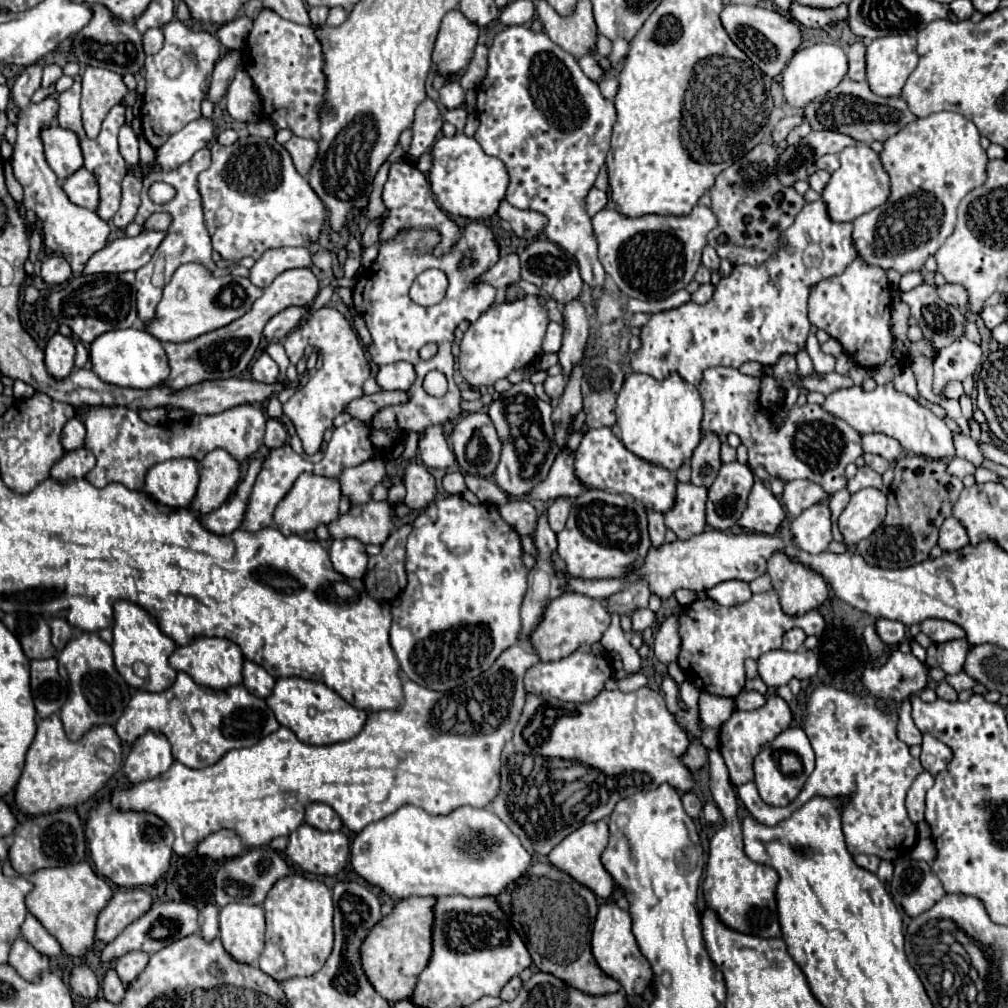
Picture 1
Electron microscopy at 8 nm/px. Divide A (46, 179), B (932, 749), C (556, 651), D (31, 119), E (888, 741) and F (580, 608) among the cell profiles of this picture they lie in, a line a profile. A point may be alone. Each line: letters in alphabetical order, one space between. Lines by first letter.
A D
B
C F
E

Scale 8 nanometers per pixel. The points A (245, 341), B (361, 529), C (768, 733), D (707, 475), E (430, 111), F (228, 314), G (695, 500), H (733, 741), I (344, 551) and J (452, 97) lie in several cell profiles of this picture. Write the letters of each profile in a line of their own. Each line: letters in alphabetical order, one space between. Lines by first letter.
A
B
C H
D
E
F
G
I
J

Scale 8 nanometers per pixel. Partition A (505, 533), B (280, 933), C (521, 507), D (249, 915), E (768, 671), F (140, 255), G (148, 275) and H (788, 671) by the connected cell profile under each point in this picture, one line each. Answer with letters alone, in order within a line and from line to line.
A
B
C
D
E H
F
G

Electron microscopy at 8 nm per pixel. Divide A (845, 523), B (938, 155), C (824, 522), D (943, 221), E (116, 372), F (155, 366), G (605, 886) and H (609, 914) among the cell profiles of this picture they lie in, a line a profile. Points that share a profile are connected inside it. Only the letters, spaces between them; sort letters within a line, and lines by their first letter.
A
B D
C
E F
G
H

